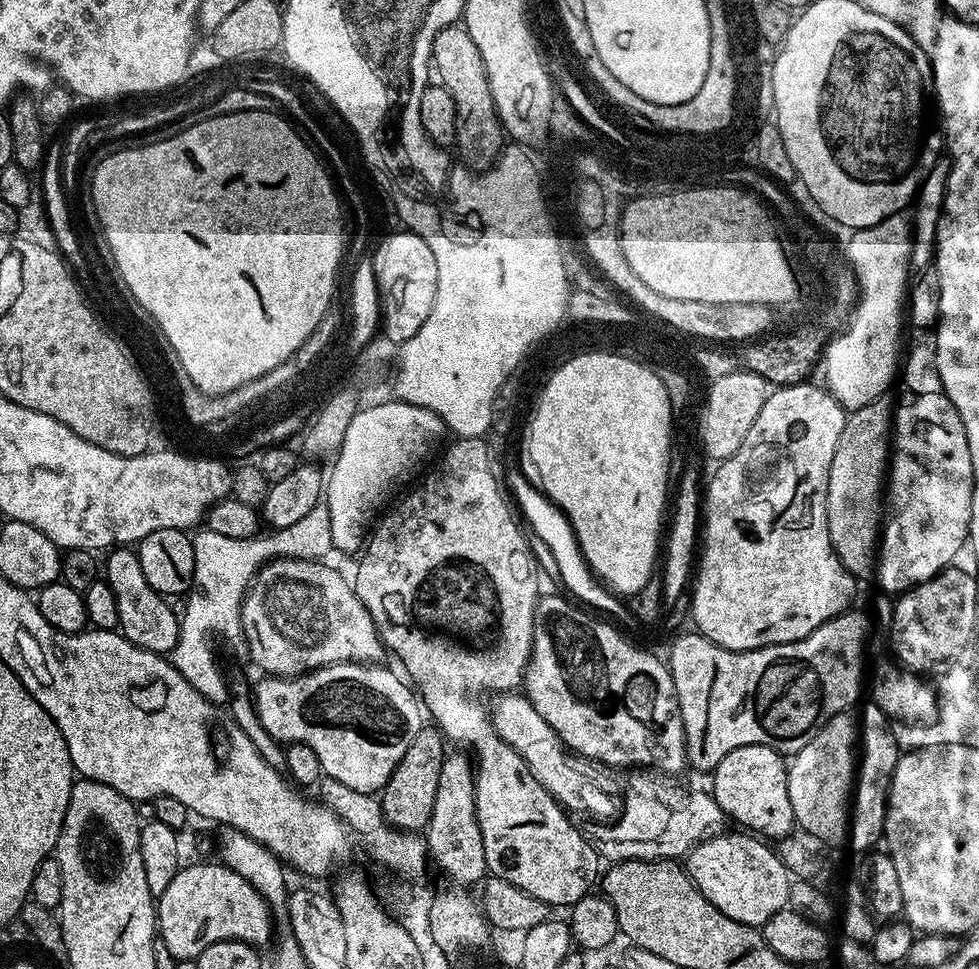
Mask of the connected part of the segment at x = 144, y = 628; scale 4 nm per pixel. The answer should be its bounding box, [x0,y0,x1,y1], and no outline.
[105,546,181,655]

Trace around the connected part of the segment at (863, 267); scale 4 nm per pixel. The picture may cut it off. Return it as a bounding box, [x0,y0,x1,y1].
[822,167,947,410]

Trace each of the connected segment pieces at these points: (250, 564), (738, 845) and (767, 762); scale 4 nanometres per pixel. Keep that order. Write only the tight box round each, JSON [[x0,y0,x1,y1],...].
[[184,502,333,630],[688,831,788,926],[710,744,796,838]]

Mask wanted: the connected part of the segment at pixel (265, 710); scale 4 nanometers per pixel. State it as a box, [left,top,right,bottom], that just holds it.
[254,664,422,793]

